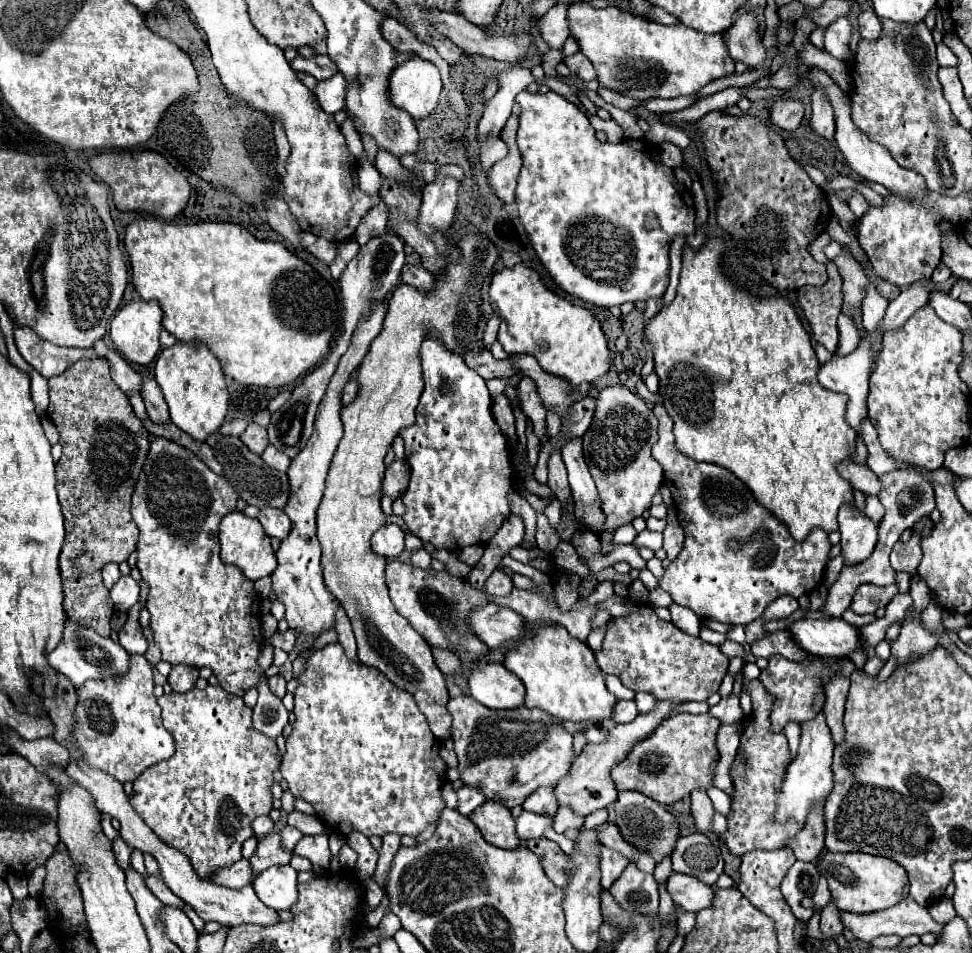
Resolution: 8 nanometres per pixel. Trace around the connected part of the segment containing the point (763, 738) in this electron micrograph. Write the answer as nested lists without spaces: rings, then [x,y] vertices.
[[[752,680],[748,684],[750,696],[752,696],[752,714],[744,722],[744,732],[740,738],[740,750],[748,756],[742,760],[738,754],[732,764],[732,780],[734,780],[734,796],[732,796],[732,812],[728,814],[728,830],[720,836],[724,838],[728,850],[736,856],[742,856],[750,850],[762,848],[762,850],[776,850],[784,846],[788,838],[792,838],[802,826],[796,822],[778,824],[774,822],[774,810],[776,810],[776,798],[784,780],[786,766],[790,764],[790,752],[788,752],[788,740],[784,734],[776,734],[770,730],[770,706],[772,698],[766,694],[760,680]]]

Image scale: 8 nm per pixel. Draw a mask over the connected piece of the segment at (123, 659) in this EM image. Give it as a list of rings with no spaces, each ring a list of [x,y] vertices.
[[[66,622],[64,628],[64,640],[48,654],[48,662],[52,668],[56,668],[60,674],[64,674],[74,688],[80,688],[86,680],[104,678],[104,676],[122,676],[128,670],[128,652],[112,642],[110,638],[102,638],[90,628],[82,628],[74,622]]]

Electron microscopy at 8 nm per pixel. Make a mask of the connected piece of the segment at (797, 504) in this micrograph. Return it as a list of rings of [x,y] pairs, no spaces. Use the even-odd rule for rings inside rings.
[[[720,238],[708,240],[698,252],[694,252],[686,246],[684,256],[682,256],[682,272],[680,272],[680,284],[676,290],[676,298],[670,306],[662,308],[646,326],[646,336],[654,348],[656,374],[660,378],[658,394],[662,396],[662,404],[668,410],[670,418],[674,420],[676,446],[682,454],[690,456],[692,460],[718,464],[718,466],[730,470],[736,478],[740,478],[750,488],[754,498],[758,498],[758,502],[762,502],[762,506],[766,506],[766,510],[774,512],[774,516],[780,522],[784,522],[784,526],[788,526],[790,536],[794,536],[796,540],[802,542],[814,528],[834,532],[834,530],[838,530],[836,514],[838,514],[840,506],[844,506],[844,504],[854,506],[852,486],[838,474],[838,464],[842,464],[842,460],[850,460],[854,454],[854,448],[856,448],[856,432],[844,422],[844,410],[846,410],[848,398],[842,394],[836,394],[836,392],[828,392],[820,386],[820,382],[816,378],[820,362],[814,354],[810,336],[804,330],[794,306],[784,296],[772,296],[772,298],[760,300],[756,296],[748,294],[746,290],[738,288],[734,282],[730,282],[722,274],[722,252],[724,252],[724,242]]]

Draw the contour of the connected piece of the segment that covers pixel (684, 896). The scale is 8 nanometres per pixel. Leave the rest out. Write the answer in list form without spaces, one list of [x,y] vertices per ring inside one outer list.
[[[672,874],[666,882],[666,890],[672,896],[674,904],[680,906],[686,912],[698,912],[706,906],[710,906],[714,898],[714,888],[700,882],[694,876],[688,874]]]

